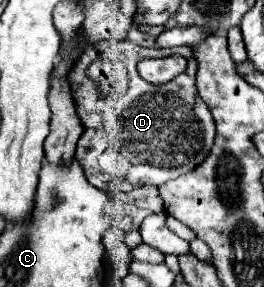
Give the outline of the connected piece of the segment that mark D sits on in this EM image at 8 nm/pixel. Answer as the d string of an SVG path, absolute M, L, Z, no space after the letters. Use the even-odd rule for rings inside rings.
M124 40L124 48L126 52L128 49L128 58L125 56L124 60L128 61L126 68L130 72L130 86L128 92L120 98L96 100L94 84L86 76L86 68L90 64L88 50L76 62L74 72L70 72L68 82L74 96L74 106L84 128L78 140L76 160L80 162L88 182L90 176L94 178L94 172L100 172L108 176L108 186L114 180L114 176L118 180L122 178L122 190L132 190L144 184L162 186L164 182L194 170L206 160L214 144L216 126L208 106L196 92L196 78L194 78L196 60L190 48L178 46L178 48L154 50L154 48L134 46L128 40ZM172 54L180 54L188 60L188 68L172 82L154 86L138 76L136 64L140 62L140 58L156 58L156 56L172 56Z

